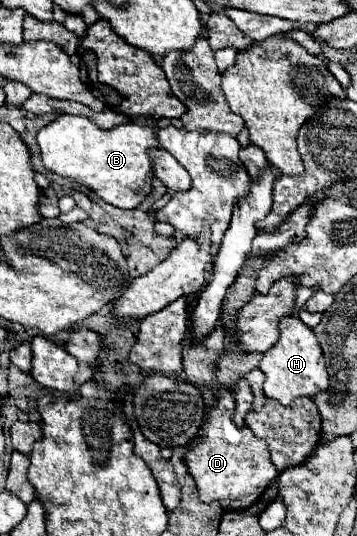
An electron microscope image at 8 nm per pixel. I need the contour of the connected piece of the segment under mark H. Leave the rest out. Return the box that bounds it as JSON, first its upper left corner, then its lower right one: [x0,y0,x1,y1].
[259,315,329,405]

